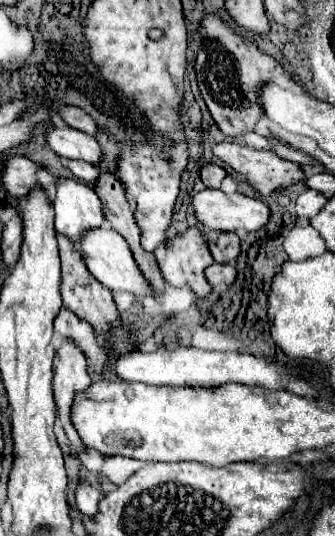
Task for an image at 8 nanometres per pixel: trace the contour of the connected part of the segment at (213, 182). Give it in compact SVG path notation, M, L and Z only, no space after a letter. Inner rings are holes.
M205 164L205 166L201 166L199 176L201 176L201 182L207 188L219 188L221 180L225 178L225 170L221 166L217 166L217 164Z

